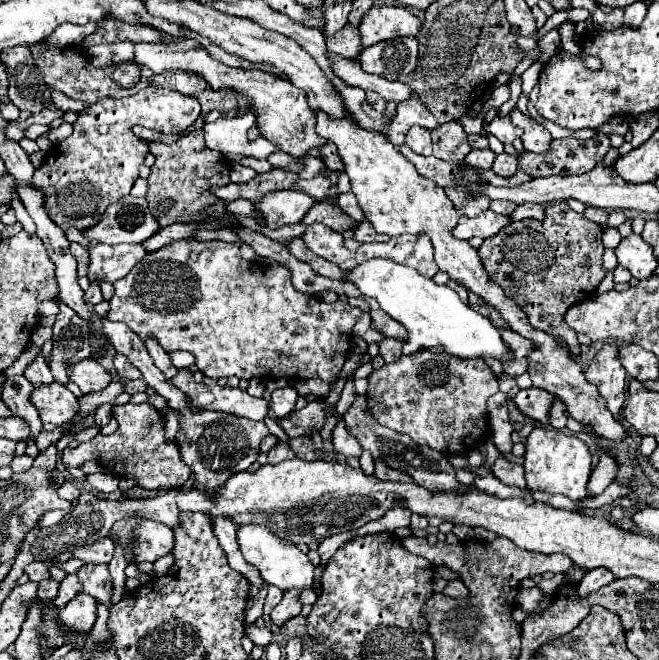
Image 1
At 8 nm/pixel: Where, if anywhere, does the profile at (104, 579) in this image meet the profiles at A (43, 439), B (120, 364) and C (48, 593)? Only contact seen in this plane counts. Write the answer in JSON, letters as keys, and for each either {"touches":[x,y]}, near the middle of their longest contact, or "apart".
{"A":"apart","B":"apart","C":"apart"}

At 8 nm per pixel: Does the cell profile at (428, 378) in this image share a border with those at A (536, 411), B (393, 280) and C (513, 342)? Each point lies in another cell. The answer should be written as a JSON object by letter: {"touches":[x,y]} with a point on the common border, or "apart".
{"A":"apart","B":{"touches":[461,358]},"C":"apart"}

